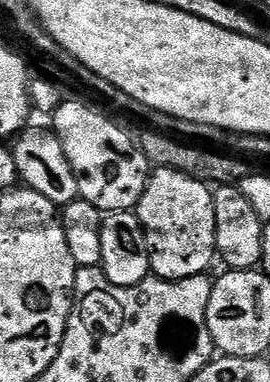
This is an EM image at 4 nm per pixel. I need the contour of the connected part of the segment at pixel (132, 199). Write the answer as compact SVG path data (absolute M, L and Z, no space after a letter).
M67 99L54 112L52 131L60 138L64 154L68 154L81 199L92 202L104 214L137 209L150 180L152 165L125 127L113 124L108 117L78 100Z

